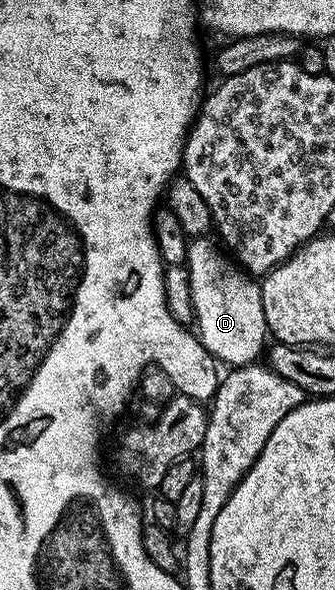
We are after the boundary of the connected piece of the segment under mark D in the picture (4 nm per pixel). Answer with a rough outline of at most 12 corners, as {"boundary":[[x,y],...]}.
{"boundary":[[209,236],[186,243],[196,336],[223,366],[268,345],[262,286]]}

